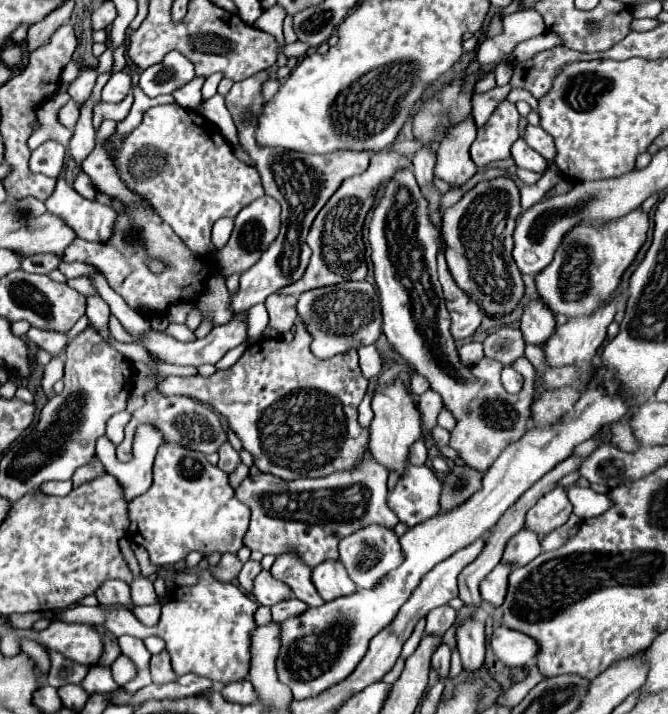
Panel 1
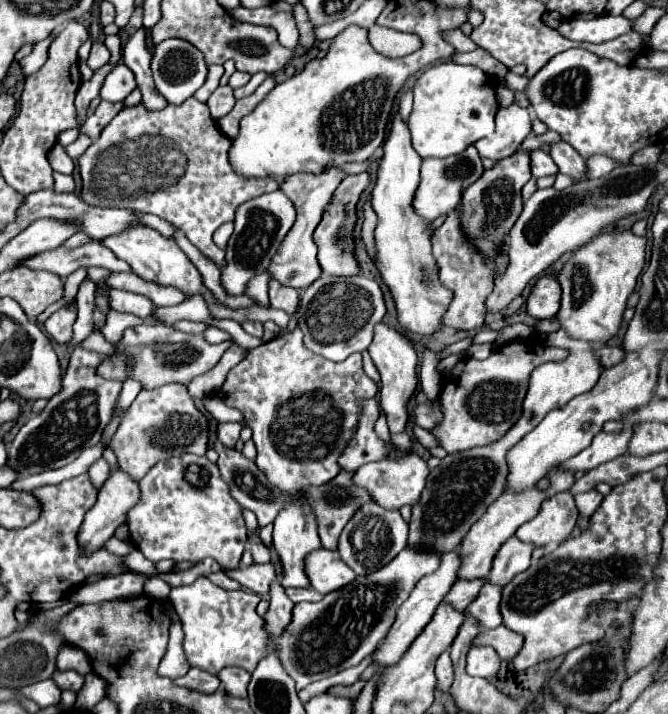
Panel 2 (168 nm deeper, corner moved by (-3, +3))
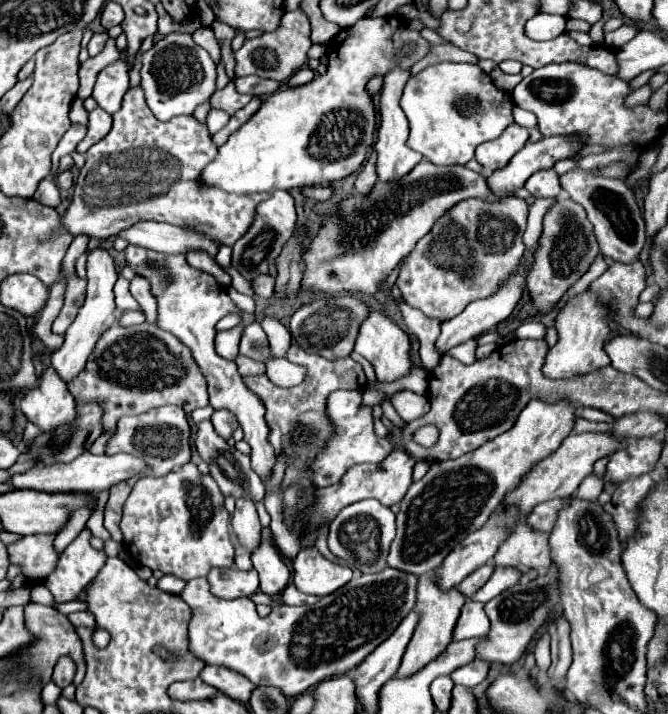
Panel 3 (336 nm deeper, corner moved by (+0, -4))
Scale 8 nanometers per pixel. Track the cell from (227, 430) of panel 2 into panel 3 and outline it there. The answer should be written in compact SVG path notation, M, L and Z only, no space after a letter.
M215 410L211 416L211 422L213 422L215 430L219 432L219 436L223 436L225 440L229 440L233 430L239 426L235 416L231 416L231 412L227 412L227 410Z

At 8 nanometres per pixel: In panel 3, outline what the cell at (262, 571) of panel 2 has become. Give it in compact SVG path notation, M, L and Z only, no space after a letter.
M211 568L207 580L211 584L211 592L219 598L253 596L259 588L255 570L243 572L237 568Z

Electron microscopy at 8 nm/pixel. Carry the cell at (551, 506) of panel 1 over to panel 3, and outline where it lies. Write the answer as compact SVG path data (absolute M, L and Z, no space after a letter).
M519 524L515 532L499 546L495 554L497 566L511 568L533 568L547 570L551 566L551 550L549 550L549 534L535 532L527 528L527 524Z

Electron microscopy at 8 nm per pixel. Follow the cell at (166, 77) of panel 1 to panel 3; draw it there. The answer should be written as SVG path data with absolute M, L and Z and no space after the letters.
M169 34L159 38L151 50L141 56L141 88L153 116L167 122L181 114L193 114L203 102L209 102L217 86L215 62L209 52L197 46L191 34Z

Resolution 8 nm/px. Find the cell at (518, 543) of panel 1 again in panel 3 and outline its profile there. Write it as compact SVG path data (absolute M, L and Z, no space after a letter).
M497 566L495 572L493 572L493 576L487 580L487 584L485 584L485 586L477 592L477 596L473 596L471 600L485 604L485 602L489 602L491 598L499 596L503 590L515 586L515 584L519 582L519 578L521 578L521 572L519 572L519 570Z

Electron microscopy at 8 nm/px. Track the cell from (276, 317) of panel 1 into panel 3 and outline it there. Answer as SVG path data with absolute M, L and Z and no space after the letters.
M271 274L269 276L257 276L251 284L253 284L255 294L261 298L271 298L275 292L275 278Z

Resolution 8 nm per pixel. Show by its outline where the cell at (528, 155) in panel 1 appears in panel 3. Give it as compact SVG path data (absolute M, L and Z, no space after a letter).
M553 168L551 170L539 170L539 172L535 172L525 182L525 188L535 198L557 198L559 192L561 192L559 176L557 176L557 172Z

